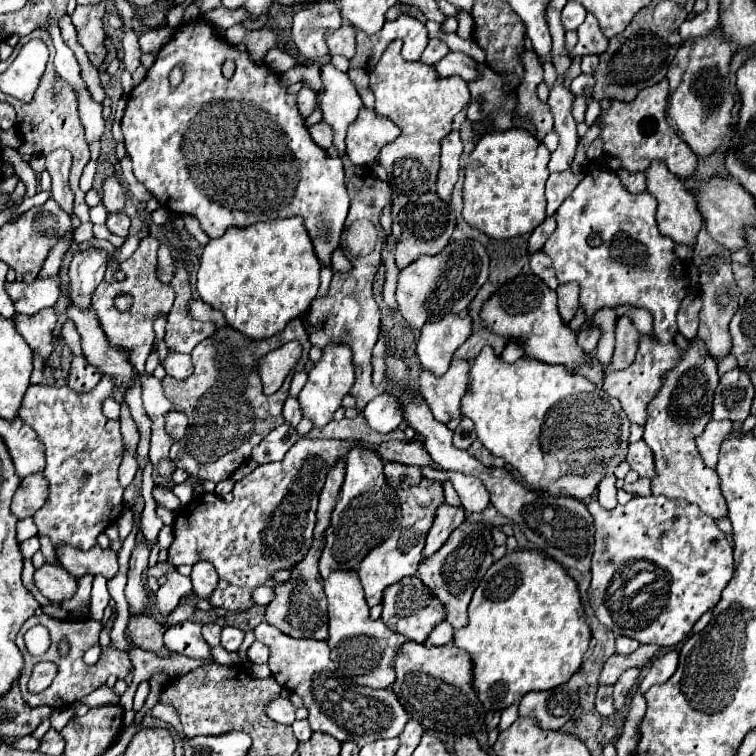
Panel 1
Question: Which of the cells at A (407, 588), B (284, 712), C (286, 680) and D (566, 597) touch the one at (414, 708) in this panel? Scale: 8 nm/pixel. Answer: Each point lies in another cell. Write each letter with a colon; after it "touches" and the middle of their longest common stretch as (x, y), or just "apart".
A: touches (417, 642)
B: apart
C: touches (400, 702)
D: touches (472, 675)

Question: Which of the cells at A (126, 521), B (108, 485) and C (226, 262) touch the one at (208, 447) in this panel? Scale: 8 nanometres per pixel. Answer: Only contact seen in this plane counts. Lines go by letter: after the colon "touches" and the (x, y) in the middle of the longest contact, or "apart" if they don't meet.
A: apart
B: apart
C: touches (266, 338)

